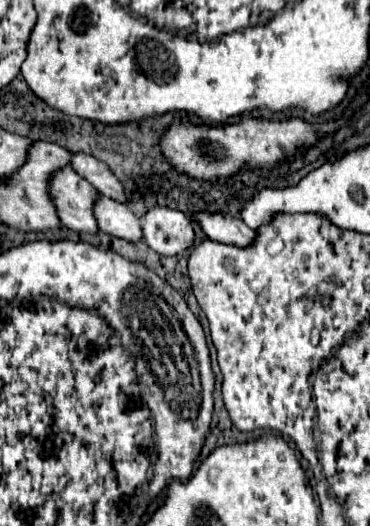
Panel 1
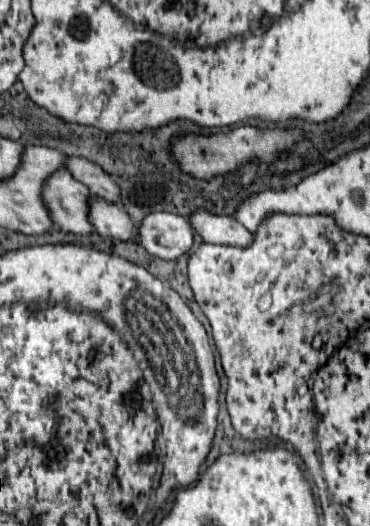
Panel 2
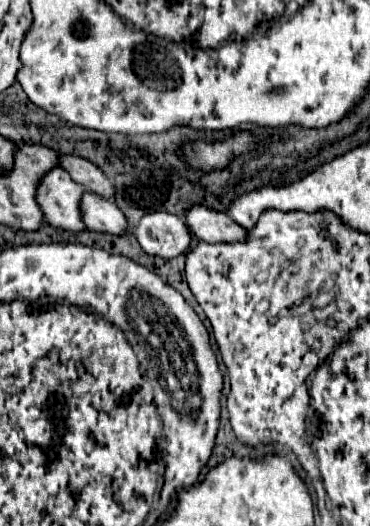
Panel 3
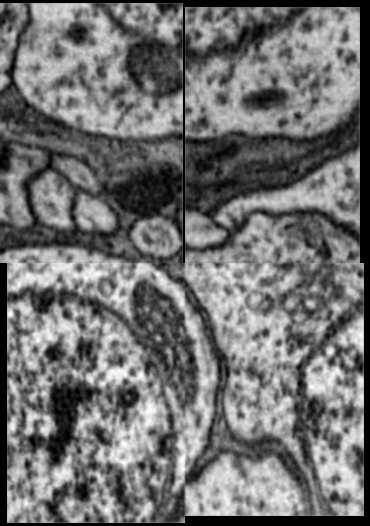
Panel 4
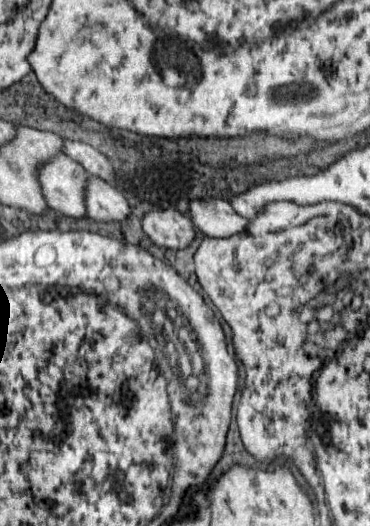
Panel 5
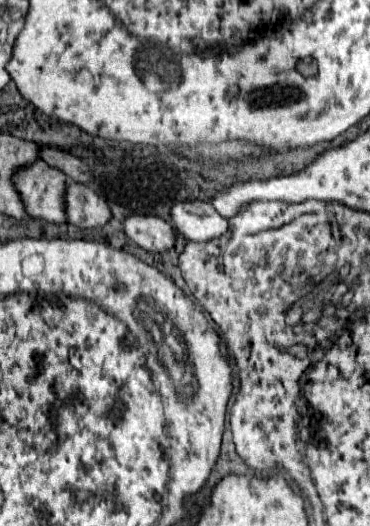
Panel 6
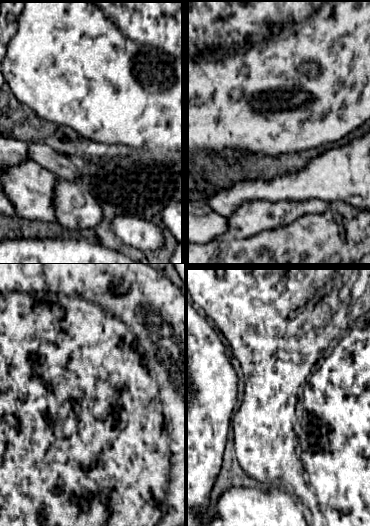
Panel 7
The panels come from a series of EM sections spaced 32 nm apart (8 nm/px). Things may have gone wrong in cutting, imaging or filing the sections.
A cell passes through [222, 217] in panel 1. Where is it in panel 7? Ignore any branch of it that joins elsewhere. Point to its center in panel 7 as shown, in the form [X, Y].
[195, 222]

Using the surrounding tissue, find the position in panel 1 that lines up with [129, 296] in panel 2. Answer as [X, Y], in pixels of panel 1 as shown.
[127, 291]

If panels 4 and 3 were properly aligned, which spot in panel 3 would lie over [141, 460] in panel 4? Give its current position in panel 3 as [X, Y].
[135, 464]

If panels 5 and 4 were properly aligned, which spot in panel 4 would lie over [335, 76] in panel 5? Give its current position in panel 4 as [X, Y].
[306, 83]

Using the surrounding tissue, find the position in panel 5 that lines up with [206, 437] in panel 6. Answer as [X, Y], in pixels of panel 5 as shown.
[213, 433]

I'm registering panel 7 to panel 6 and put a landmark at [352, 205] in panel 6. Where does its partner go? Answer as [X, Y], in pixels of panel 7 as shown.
[355, 207]

